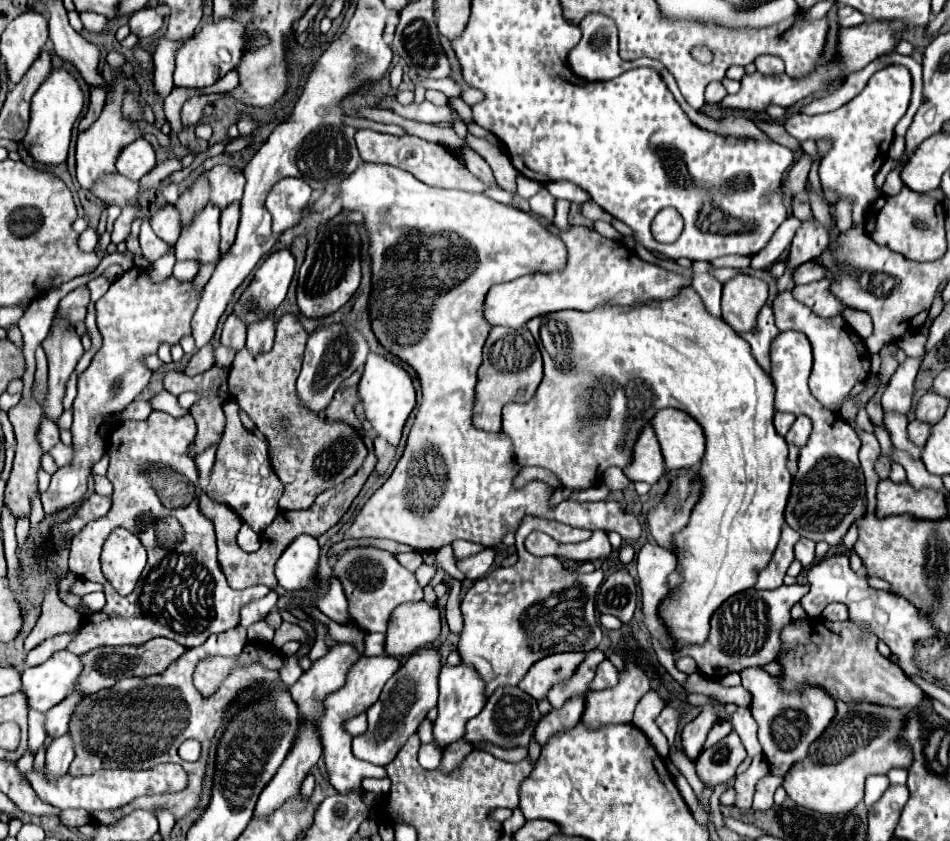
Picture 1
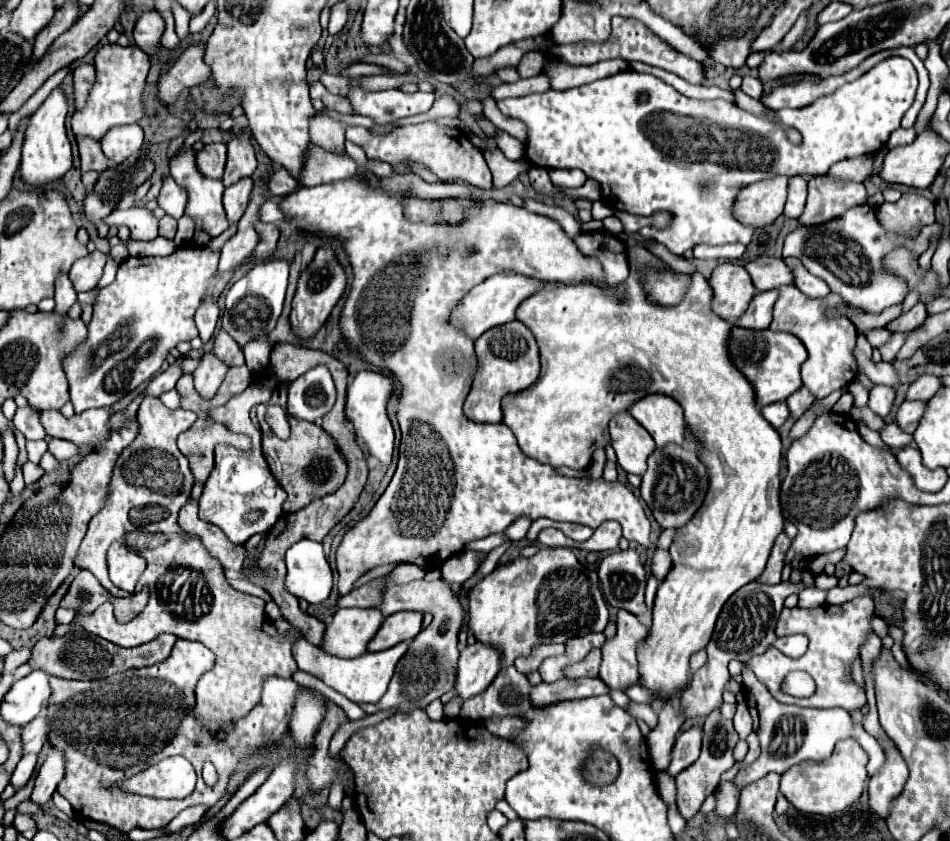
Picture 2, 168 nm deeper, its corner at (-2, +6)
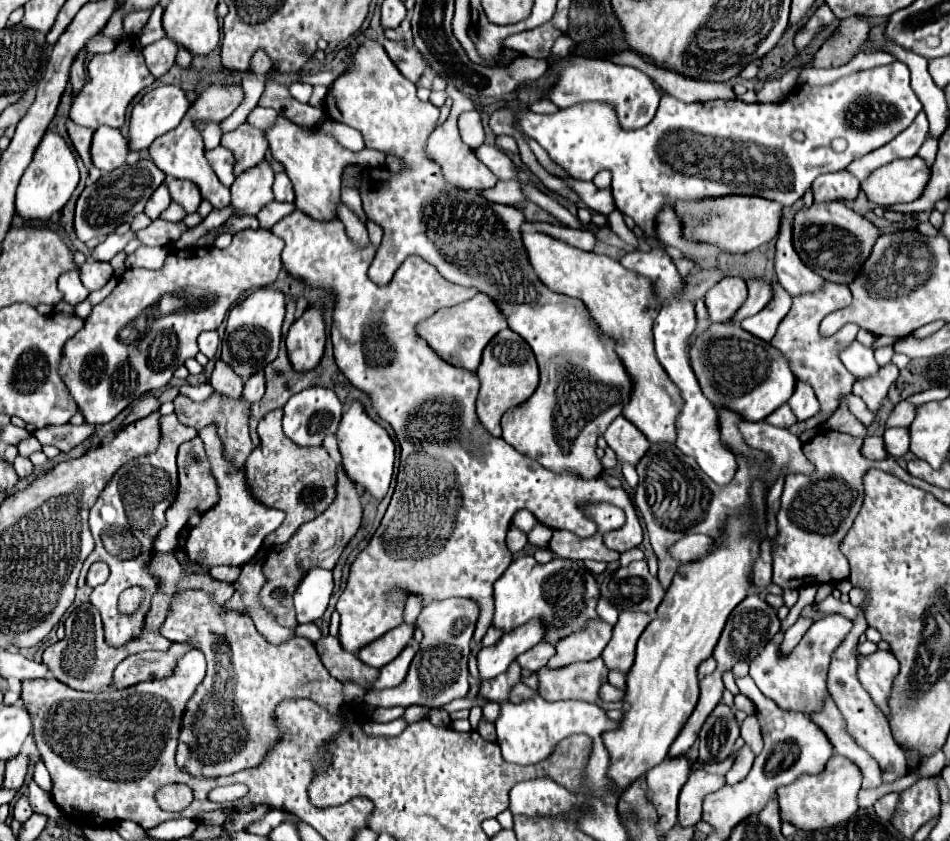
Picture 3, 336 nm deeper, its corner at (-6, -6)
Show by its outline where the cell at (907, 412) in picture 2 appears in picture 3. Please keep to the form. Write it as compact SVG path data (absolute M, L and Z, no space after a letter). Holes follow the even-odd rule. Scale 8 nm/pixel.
M887 428L885 436L885 448L889 452L889 456L893 458L899 458L899 456L905 456L909 452L909 428Z

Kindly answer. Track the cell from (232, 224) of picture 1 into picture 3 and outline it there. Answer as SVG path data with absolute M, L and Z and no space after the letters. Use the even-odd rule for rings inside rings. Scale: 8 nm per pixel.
M267 160L237 176L231 186L231 204L229 204L235 210L233 216L247 216L247 214L255 216L263 206L267 206L273 200L271 184L273 184L273 170L267 164Z

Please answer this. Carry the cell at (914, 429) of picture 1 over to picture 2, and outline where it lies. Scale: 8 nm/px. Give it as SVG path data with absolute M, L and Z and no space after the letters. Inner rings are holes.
M887 422L887 424L879 430L879 436L881 436L881 440L883 440L891 450L901 450L901 448L905 448L905 446L913 440L913 436L911 436L911 434L905 434L895 422Z

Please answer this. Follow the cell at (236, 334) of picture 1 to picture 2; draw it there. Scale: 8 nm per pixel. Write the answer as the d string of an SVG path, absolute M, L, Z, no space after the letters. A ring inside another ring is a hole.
M223 330L215 336L213 354L215 354L225 366L243 366L243 364L245 364L245 358L243 358L241 348L239 348L237 342L233 342L233 338L231 338L227 332L223 332Z

